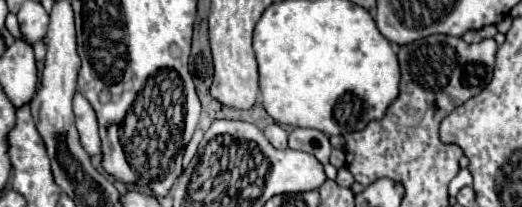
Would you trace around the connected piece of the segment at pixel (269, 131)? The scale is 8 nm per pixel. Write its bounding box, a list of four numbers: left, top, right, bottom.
[264,123,288,149]

